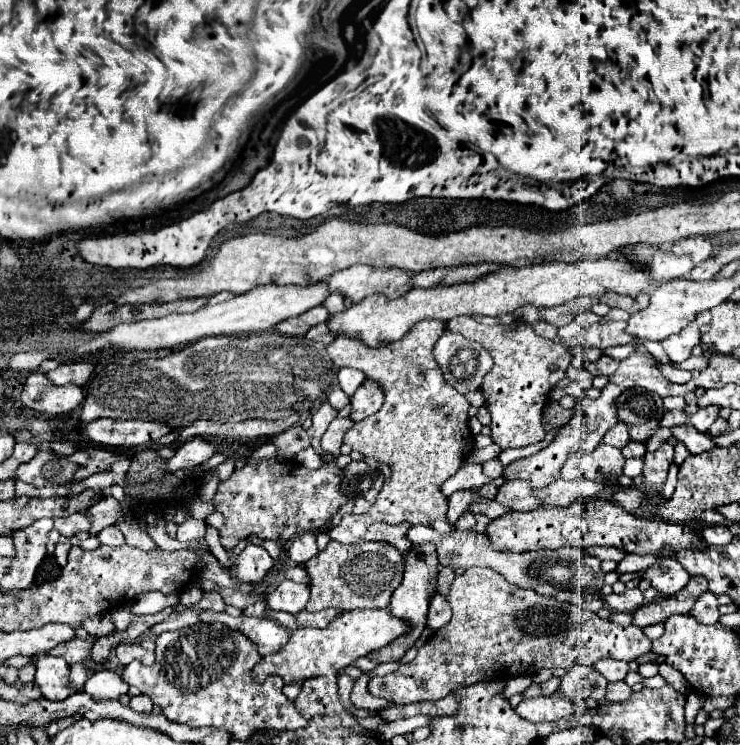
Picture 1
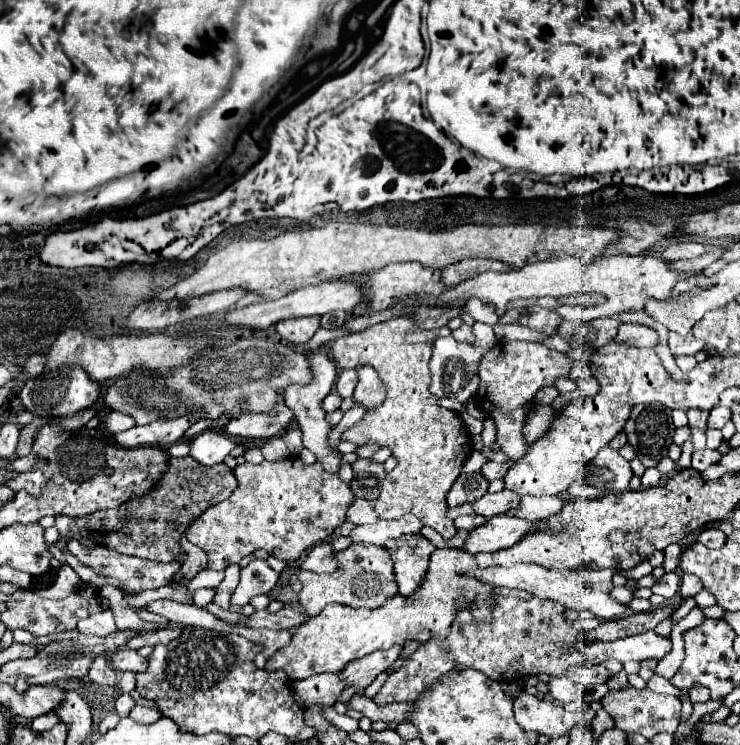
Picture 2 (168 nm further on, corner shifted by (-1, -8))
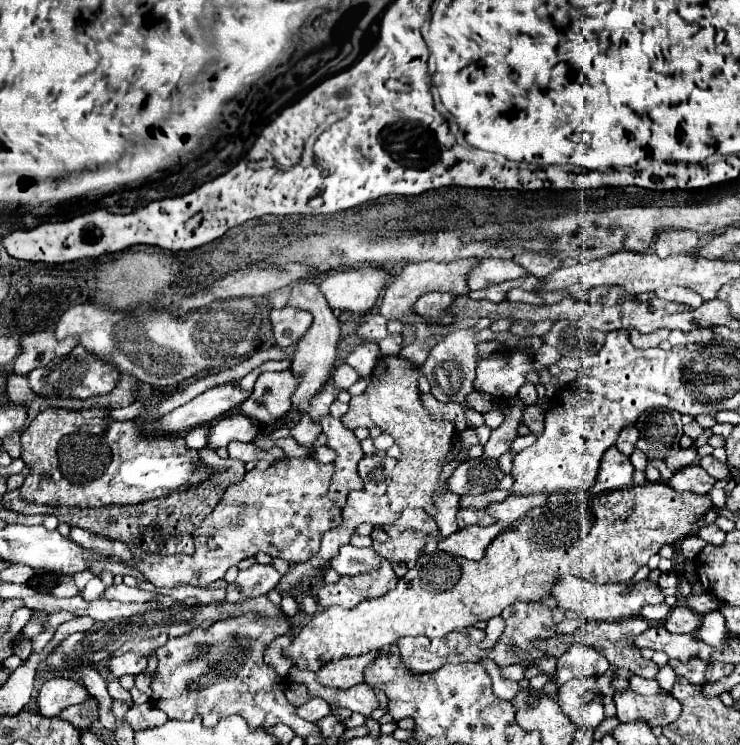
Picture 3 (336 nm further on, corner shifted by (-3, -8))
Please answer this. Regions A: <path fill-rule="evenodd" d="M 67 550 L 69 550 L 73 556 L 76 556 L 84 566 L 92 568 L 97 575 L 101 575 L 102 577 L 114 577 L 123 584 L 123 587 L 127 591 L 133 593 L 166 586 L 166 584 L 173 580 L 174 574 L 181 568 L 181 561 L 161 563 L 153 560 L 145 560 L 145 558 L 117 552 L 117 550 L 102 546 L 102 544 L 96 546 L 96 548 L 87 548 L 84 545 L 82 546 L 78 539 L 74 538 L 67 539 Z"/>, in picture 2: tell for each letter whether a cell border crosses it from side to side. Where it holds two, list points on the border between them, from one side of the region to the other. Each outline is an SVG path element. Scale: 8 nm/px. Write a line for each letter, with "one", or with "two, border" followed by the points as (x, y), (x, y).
A: one

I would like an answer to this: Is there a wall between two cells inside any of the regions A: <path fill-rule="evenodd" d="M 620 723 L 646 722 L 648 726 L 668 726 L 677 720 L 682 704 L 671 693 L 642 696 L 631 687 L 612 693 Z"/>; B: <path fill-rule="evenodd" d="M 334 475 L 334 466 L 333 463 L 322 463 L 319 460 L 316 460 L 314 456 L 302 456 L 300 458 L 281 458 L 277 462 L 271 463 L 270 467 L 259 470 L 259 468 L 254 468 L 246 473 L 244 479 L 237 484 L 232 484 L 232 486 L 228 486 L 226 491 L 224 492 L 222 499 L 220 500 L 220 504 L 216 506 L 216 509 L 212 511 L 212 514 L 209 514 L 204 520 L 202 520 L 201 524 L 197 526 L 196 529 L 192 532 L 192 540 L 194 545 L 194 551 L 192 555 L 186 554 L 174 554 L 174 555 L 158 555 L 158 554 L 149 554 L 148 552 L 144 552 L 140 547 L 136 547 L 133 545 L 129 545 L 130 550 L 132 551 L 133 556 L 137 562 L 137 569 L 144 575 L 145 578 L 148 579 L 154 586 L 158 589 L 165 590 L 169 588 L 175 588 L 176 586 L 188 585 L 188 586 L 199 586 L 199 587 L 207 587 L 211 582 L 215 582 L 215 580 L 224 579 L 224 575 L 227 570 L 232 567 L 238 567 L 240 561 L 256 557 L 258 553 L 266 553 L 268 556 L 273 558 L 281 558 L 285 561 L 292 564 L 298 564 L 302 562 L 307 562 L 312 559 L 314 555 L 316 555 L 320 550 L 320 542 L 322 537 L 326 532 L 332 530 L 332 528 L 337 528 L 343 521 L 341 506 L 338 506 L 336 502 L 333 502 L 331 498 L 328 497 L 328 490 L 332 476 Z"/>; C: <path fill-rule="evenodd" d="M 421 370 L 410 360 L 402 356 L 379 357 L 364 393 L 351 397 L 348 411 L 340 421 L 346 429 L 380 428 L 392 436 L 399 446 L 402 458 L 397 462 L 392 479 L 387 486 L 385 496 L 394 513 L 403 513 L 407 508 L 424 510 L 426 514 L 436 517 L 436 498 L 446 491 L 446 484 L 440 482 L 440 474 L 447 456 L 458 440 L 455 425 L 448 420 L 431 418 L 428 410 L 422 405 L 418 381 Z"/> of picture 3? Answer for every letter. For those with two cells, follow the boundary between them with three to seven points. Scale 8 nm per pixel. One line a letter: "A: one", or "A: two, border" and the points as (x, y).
A: one
B: one
C: one

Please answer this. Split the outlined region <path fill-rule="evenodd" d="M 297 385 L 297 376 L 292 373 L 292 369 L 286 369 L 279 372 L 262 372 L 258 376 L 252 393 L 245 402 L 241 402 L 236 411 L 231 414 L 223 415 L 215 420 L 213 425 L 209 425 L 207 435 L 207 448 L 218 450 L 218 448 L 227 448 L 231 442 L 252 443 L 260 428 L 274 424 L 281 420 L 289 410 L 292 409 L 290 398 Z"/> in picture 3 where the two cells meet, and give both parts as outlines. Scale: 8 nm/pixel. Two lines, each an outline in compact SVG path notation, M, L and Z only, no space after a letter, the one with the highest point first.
M292 369L279 372L262 372L252 393L241 402L236 412L262 428L281 420L292 409L290 398L297 385L297 376Z
M239 412L223 415L208 427L207 448L218 450L227 448L231 442L252 443L257 433L260 432L250 418L246 418Z

